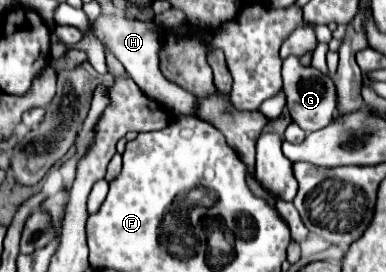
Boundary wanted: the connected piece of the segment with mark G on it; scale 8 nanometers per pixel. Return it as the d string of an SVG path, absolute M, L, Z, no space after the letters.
M288 56L284 60L282 78L284 78L284 94L286 94L290 116L304 132L320 130L332 122L338 104L338 94L336 94L336 82L330 74L316 70L314 66L300 64L298 56Z

